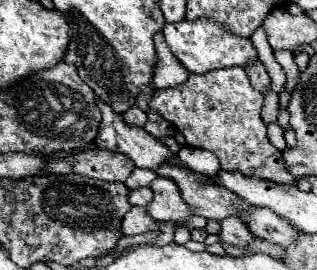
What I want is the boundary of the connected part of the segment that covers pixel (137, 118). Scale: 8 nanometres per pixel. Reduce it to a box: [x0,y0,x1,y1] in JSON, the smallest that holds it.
[124,107,146,127]

